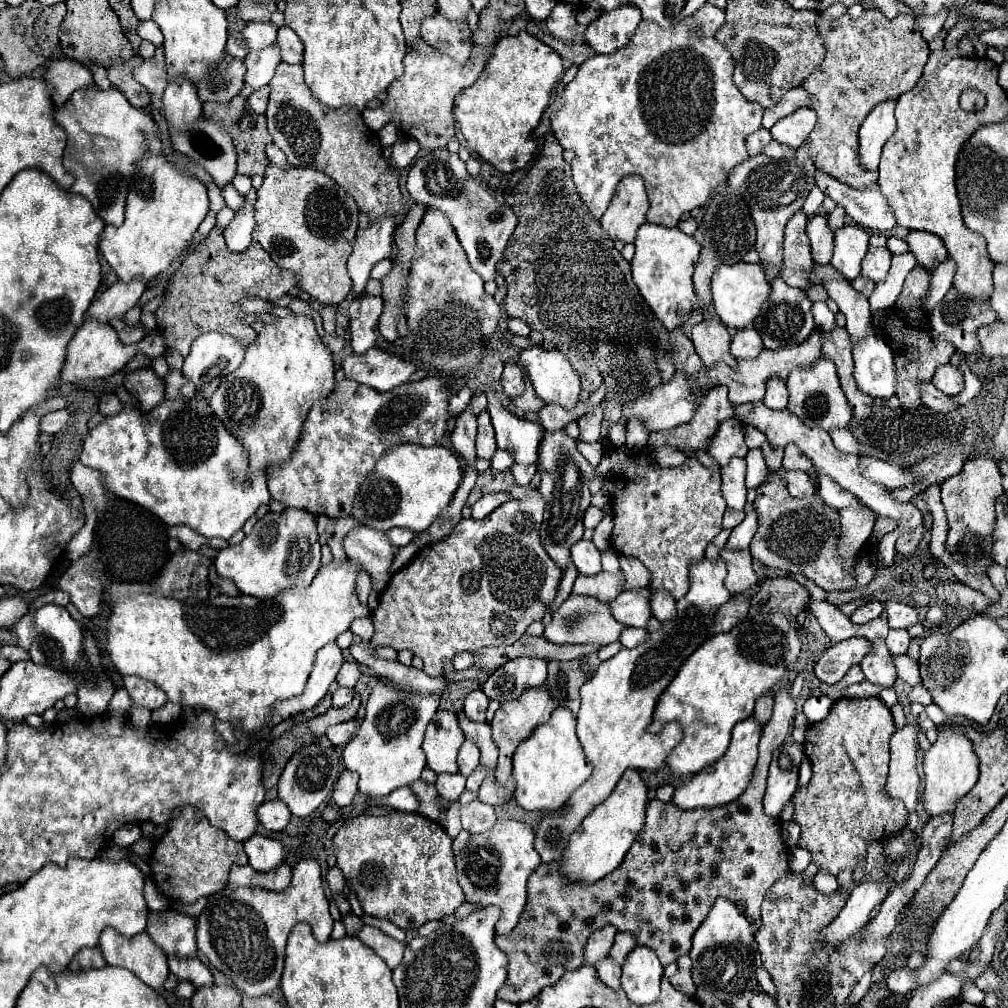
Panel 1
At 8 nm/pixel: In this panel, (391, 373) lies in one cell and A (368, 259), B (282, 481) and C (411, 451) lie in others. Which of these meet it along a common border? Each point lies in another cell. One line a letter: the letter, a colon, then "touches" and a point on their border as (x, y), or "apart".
A: apart
B: touches (373, 388)
C: apart

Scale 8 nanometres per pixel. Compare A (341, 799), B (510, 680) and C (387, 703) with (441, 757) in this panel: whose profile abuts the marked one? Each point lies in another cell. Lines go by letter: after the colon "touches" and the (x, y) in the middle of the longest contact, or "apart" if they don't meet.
A: apart
B: apart
C: touches (423, 738)

